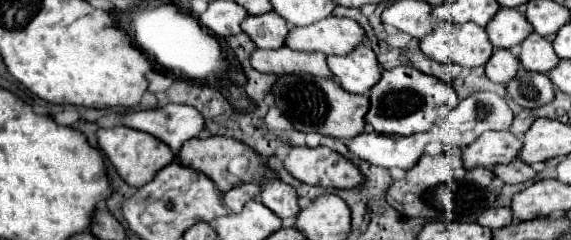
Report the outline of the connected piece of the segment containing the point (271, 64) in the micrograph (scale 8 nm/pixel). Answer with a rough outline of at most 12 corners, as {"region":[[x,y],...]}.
{"region":[[289,46],[255,50],[251,66],[263,74],[335,78],[325,54]]}

